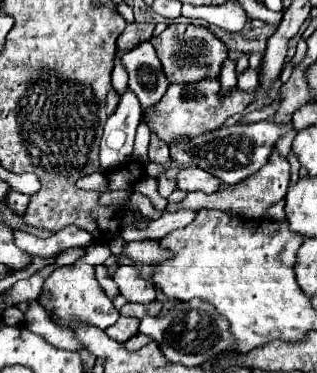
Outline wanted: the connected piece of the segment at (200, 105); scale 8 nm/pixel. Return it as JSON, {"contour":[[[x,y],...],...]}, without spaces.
{"contour":[[[198,81],[194,85],[170,85],[166,95],[152,107],[142,111],[142,121],[150,127],[150,133],[154,133],[164,143],[174,143],[182,137],[198,137],[206,131],[218,129],[228,117],[242,113],[246,105],[252,101],[252,95],[240,93],[238,89],[232,91],[230,97],[220,99],[220,81]]]}

